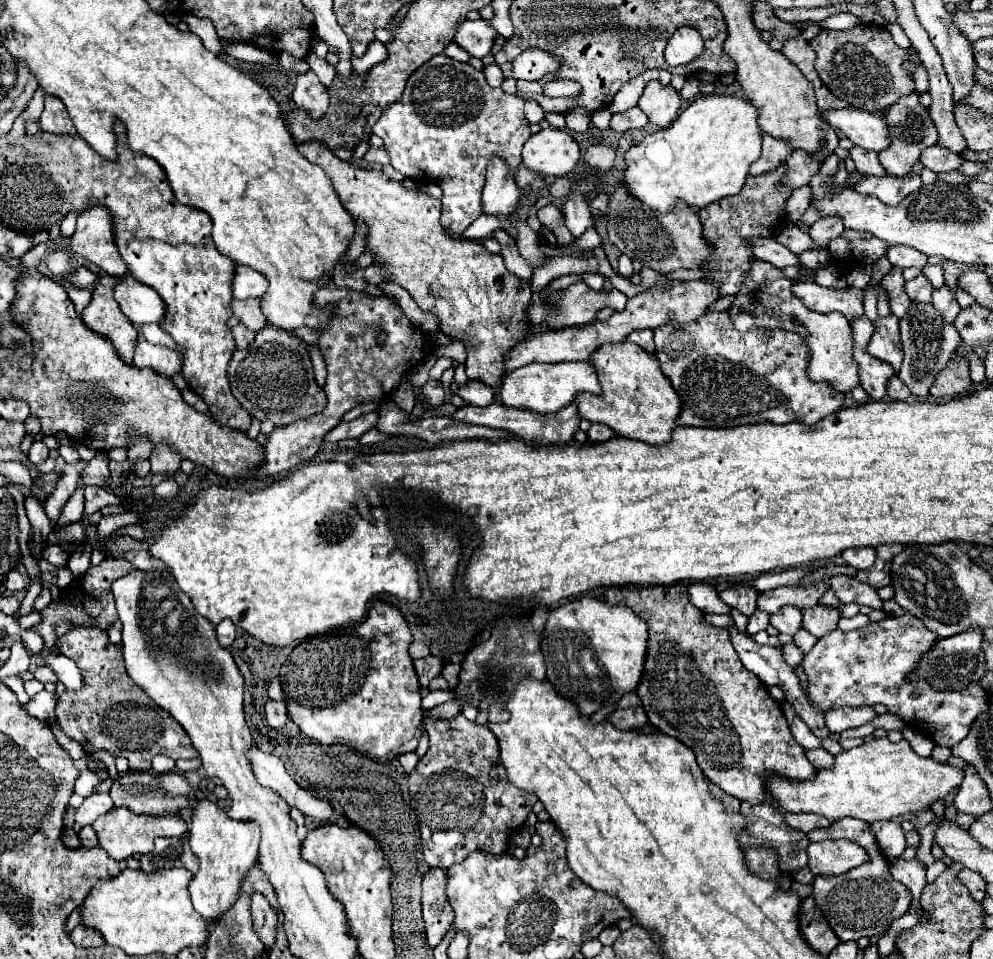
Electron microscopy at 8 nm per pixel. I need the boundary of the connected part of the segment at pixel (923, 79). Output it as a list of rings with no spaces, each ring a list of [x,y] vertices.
[[[913,52],[913,56],[915,56],[917,64],[919,64],[919,68],[917,68],[917,72],[915,72],[915,88],[919,90],[919,94],[923,94],[923,92],[927,92],[927,90],[929,90],[927,72],[925,72],[925,70],[923,70],[923,66],[921,66],[921,62],[919,62],[919,58],[917,58],[917,52]]]

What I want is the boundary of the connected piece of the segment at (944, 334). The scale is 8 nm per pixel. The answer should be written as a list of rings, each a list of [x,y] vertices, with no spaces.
[[[911,302],[907,314],[899,320],[901,326],[901,344],[903,344],[903,364],[899,370],[899,378],[909,386],[913,396],[925,398],[929,396],[929,388],[935,376],[947,366],[955,348],[959,346],[959,332],[953,324],[945,322],[941,314],[933,308],[933,304],[915,304]]]

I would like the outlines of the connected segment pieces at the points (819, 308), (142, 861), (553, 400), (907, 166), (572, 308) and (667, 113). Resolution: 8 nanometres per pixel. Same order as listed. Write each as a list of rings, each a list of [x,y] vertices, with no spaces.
[[[797,282],[793,284],[793,294],[803,300],[809,310],[819,314],[841,312],[849,320],[863,314],[863,290],[859,288],[837,290],[819,286],[815,282]]]
[[[157,838],[155,850],[139,858],[139,870],[153,872],[153,868],[183,866],[193,874],[199,868],[197,856],[191,852],[187,838]]]
[[[561,362],[561,364],[527,364],[503,378],[503,386],[499,390],[499,400],[505,406],[513,408],[529,408],[533,412],[551,414],[575,402],[577,394],[601,394],[601,386],[595,374],[595,368],[589,362]]]
[[[911,92],[907,96],[901,96],[887,112],[885,112],[885,122],[891,128],[891,148],[879,152],[879,160],[885,166],[887,174],[891,176],[907,176],[913,168],[913,164],[919,160],[921,150],[927,146],[933,146],[937,142],[937,128],[929,116],[929,108],[923,108],[919,104],[919,94]]]
[[[585,282],[573,284],[563,292],[563,300],[559,306],[543,308],[541,304],[531,304],[529,320],[531,332],[535,334],[541,322],[547,322],[551,330],[567,328],[573,324],[589,324],[595,320],[597,312],[603,308],[613,308],[621,312],[627,304],[627,296],[619,290],[591,290]]]
[[[659,80],[647,82],[637,106],[645,112],[651,124],[659,128],[667,128],[681,108],[681,96],[673,90],[673,86],[661,86]]]

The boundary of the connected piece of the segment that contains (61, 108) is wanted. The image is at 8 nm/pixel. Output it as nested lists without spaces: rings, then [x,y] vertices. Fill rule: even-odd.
[[[47,96],[45,98],[45,110],[41,114],[41,128],[45,132],[51,132],[51,134],[57,134],[57,136],[75,136],[77,130],[73,128],[73,122],[69,120],[69,114],[65,110],[65,104],[55,98],[55,96]]]

